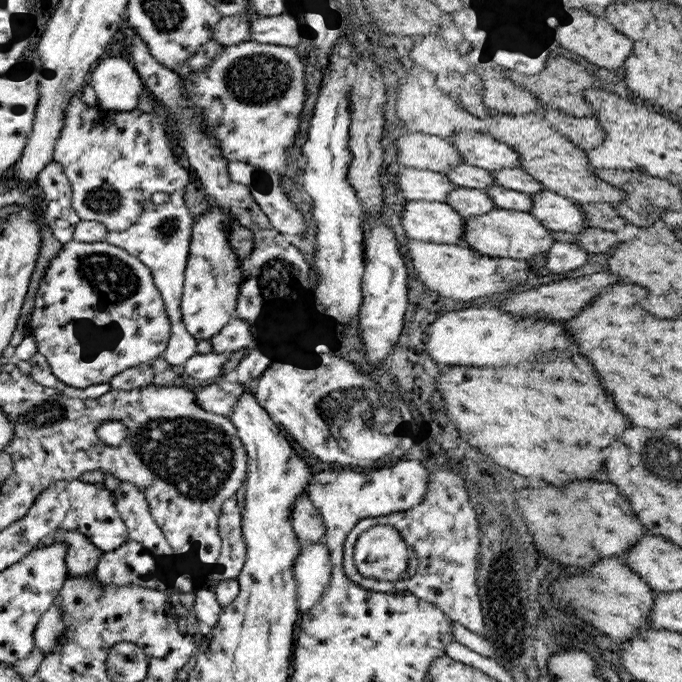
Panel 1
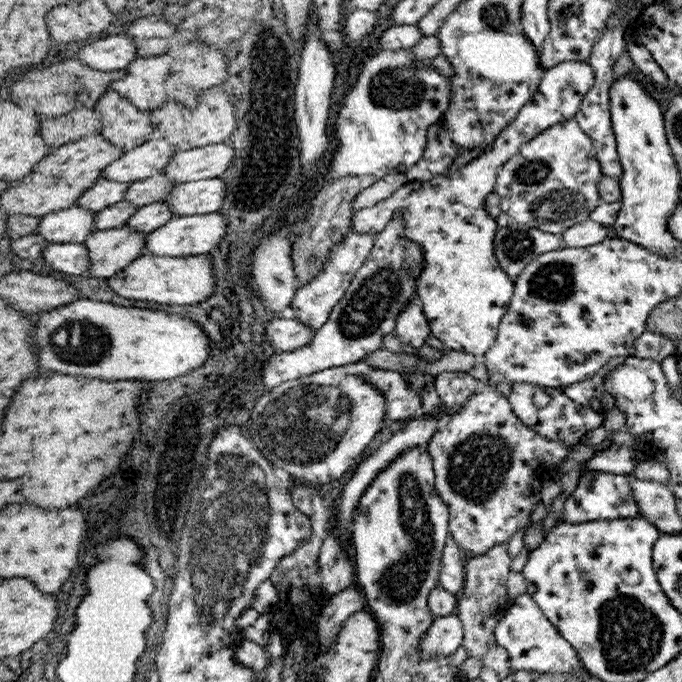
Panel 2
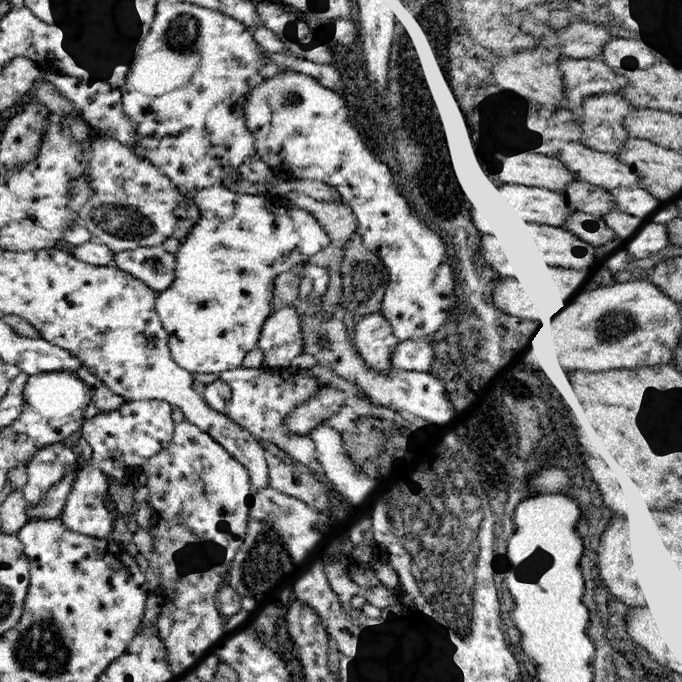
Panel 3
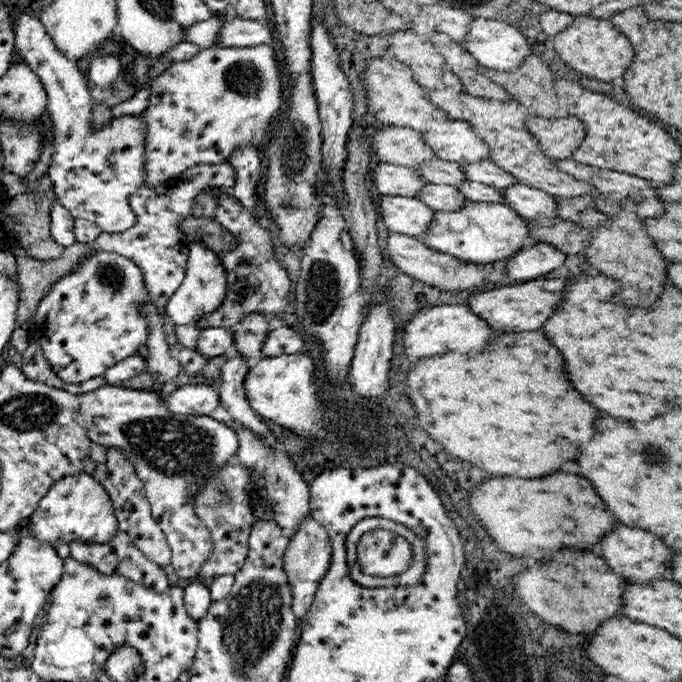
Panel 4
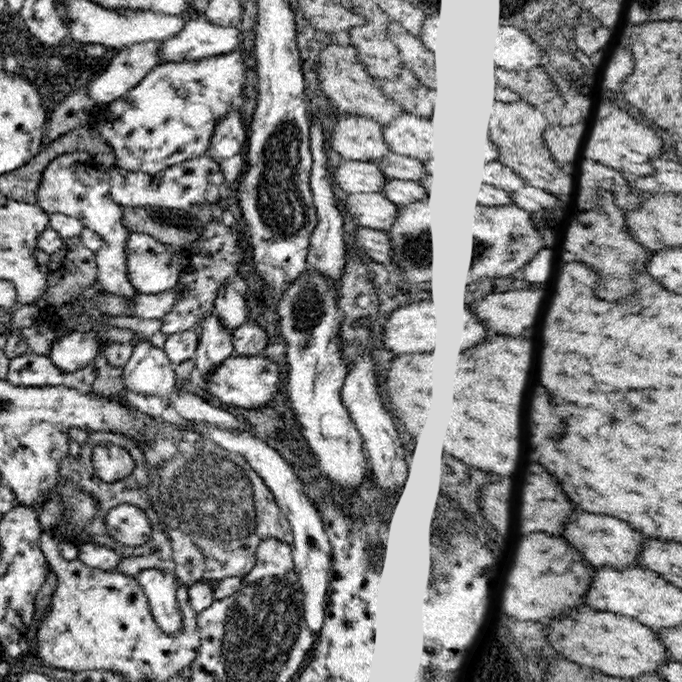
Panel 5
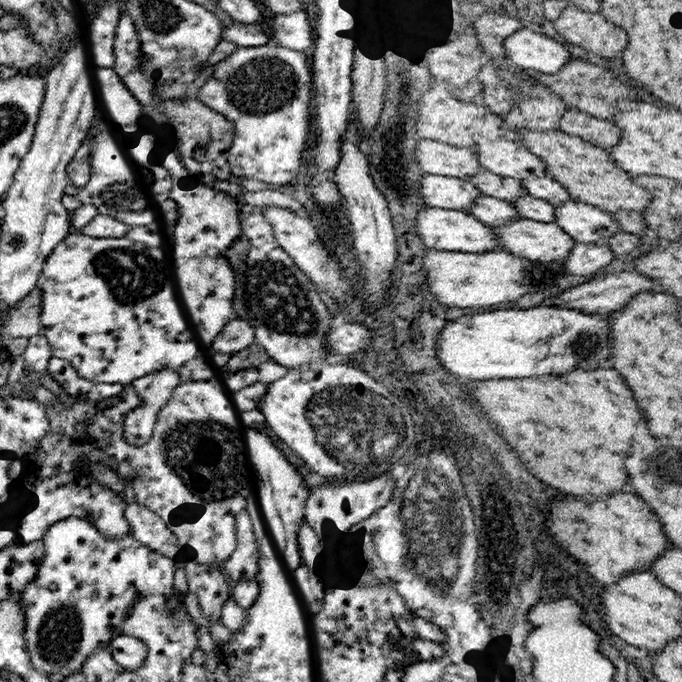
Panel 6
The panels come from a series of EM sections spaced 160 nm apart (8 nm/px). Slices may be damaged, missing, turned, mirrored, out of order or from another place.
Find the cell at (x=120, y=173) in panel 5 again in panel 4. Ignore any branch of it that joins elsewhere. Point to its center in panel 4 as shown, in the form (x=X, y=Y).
(x=159, y=247)

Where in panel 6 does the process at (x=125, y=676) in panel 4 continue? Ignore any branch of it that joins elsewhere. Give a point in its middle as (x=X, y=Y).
(x=131, y=652)

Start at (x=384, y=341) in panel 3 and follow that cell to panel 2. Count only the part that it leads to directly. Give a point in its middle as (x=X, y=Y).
(x=312, y=302)

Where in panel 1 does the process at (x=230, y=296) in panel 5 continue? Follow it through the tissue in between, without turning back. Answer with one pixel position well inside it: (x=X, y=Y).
(x=253, y=366)

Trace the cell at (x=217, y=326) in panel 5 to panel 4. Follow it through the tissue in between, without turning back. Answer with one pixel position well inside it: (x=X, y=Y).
(x=232, y=395)

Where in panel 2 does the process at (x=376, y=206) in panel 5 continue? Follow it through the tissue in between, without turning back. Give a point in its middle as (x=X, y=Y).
(x=190, y=236)

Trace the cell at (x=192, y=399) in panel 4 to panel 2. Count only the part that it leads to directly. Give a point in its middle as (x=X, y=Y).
(x=400, y=402)

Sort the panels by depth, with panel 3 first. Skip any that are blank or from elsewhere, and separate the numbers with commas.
3, 2, 6, 1, 4, 5

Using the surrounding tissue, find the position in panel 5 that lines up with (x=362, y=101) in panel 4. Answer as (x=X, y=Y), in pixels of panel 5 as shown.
(x=348, y=100)

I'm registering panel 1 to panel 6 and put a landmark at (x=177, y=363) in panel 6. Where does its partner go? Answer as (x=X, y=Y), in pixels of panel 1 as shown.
(x=162, y=368)

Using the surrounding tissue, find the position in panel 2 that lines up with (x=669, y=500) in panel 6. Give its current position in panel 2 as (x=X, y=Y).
(x=7, y=498)

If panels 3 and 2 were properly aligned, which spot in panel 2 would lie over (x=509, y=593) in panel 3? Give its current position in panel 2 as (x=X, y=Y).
(x=150, y=600)

